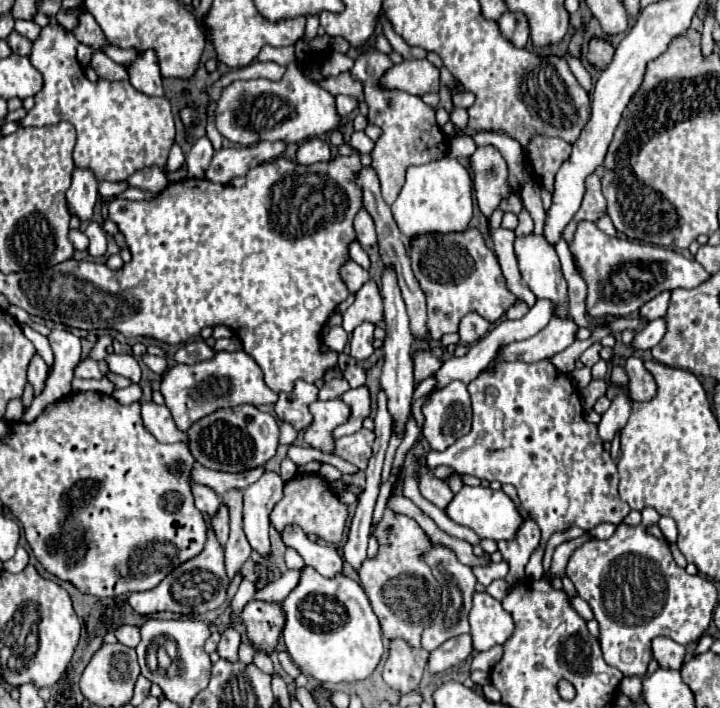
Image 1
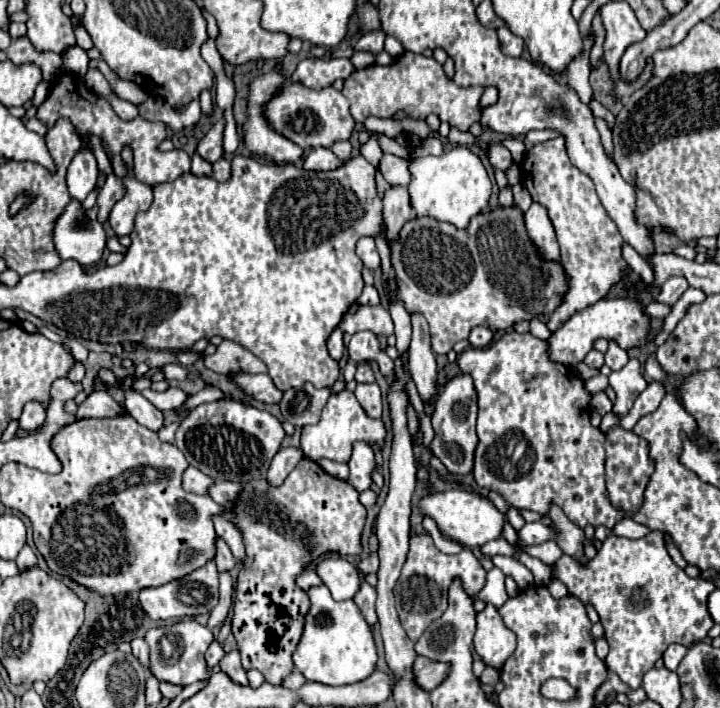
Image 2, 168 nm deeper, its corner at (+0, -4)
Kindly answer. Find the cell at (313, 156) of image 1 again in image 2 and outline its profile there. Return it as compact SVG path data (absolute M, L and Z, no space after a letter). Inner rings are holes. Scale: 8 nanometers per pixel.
M313 148L309 156L305 156L305 170L315 170L315 172L325 172L325 170L335 170L343 162L329 150L329 148Z

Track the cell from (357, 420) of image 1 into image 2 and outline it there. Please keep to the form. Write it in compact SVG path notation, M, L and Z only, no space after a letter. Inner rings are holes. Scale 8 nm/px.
M357 384L355 396L371 418L381 418L383 402L381 402L381 390L377 384Z

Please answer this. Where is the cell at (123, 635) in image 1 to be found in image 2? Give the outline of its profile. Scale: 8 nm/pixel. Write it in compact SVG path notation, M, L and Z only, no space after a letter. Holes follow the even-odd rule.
M135 638L131 642L133 646L133 656L141 662L141 666L147 670L147 674L151 676L151 670L149 670L149 644L143 640L143 638Z

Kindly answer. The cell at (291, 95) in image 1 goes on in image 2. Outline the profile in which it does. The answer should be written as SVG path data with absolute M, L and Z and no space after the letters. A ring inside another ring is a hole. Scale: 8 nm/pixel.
M289 84L283 92L279 92L267 104L267 118L279 134L293 140L295 144L299 144L305 150L317 148L317 146L331 148L335 142L349 140L349 136L355 128L355 120L349 112L347 98L333 86L321 88L321 90L305 90L305 86Z

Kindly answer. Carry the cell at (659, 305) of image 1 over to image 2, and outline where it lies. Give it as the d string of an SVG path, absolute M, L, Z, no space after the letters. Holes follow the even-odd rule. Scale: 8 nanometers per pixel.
M671 276L665 280L665 284L661 286L661 294L657 296L659 302L665 302L665 304L675 304L681 294L687 290L687 280L683 276Z

